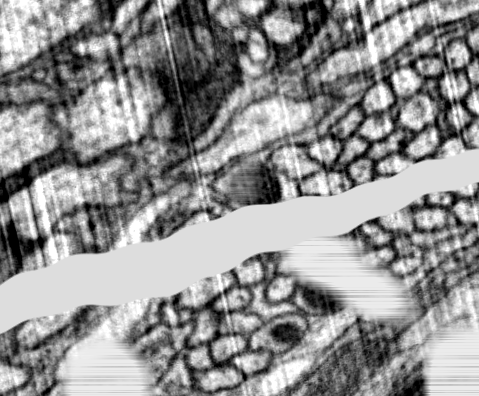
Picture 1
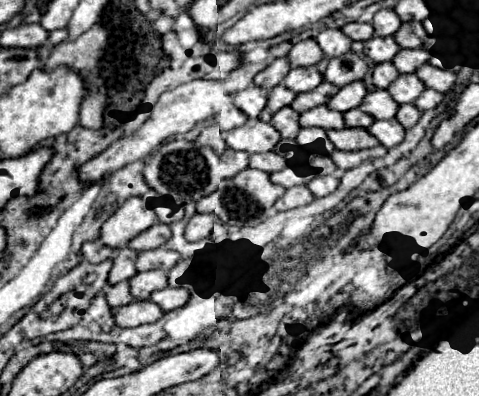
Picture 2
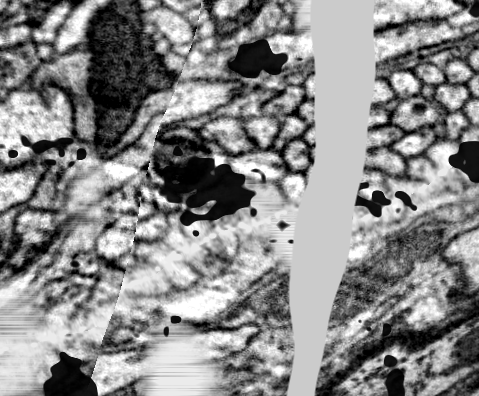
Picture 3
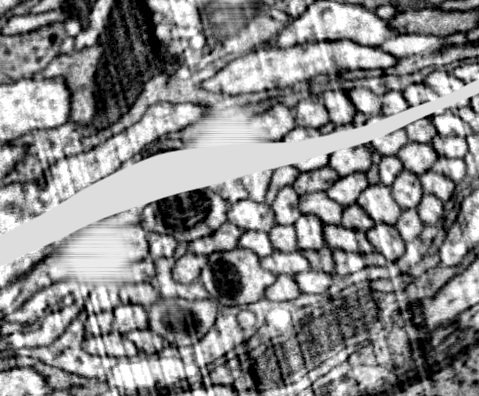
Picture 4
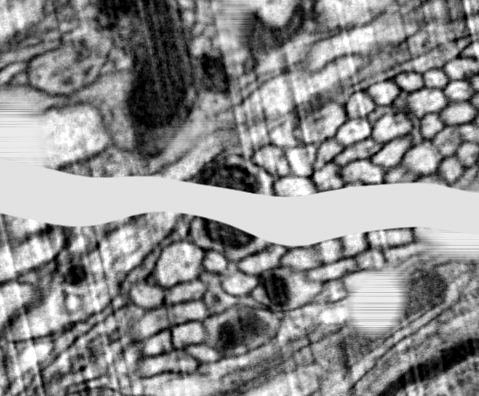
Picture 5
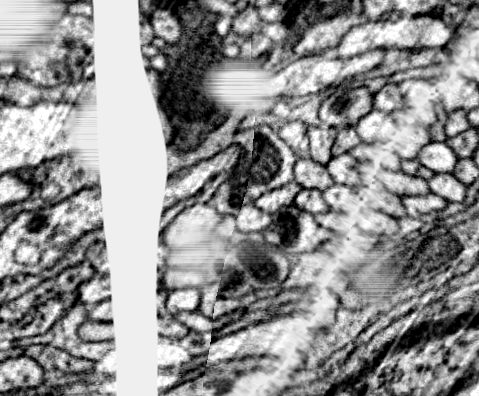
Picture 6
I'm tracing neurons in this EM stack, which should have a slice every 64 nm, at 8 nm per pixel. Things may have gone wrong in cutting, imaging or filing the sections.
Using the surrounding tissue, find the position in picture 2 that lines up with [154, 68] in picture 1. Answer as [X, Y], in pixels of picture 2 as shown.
[86, 63]

